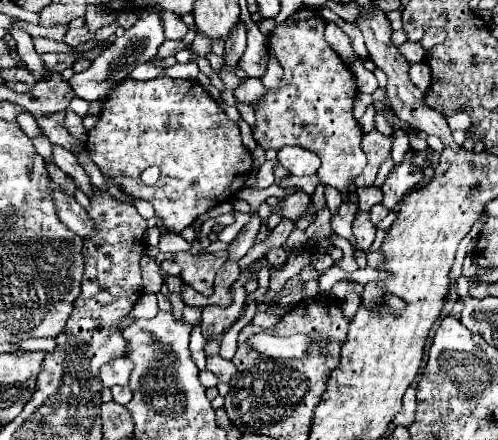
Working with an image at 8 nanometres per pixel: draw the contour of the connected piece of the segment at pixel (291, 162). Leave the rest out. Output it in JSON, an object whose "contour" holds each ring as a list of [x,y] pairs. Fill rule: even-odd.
{"contour":[[[285,147],[279,151],[277,159],[295,177],[313,175],[313,173],[317,173],[317,169],[321,165],[321,161],[315,153],[309,153],[307,149],[301,149],[301,147]]]}

